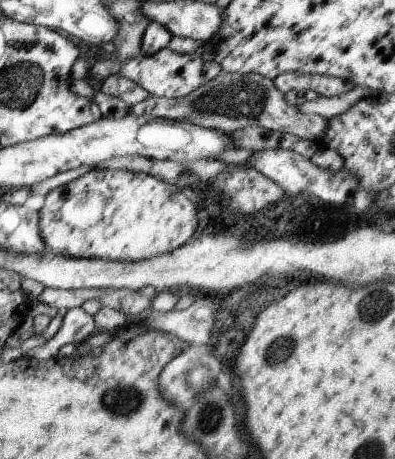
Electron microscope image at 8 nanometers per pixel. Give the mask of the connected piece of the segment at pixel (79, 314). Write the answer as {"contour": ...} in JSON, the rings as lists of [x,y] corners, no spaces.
{"contour":[[[73,308],[63,316],[63,324],[51,340],[41,344],[39,348],[33,348],[33,350],[25,352],[23,356],[35,358],[35,360],[49,360],[49,358],[57,356],[57,350],[61,346],[65,346],[65,344],[79,346],[81,342],[87,342],[97,332],[99,330],[93,324],[93,316],[85,314],[81,308]]]}

